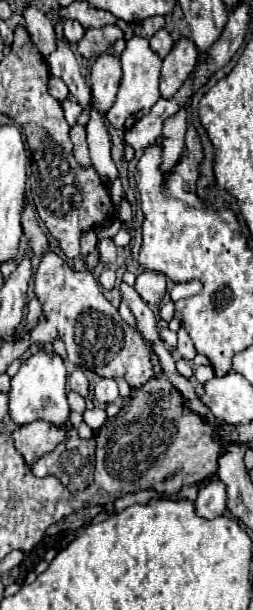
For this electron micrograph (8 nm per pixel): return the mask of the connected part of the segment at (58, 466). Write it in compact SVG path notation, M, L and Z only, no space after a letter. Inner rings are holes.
M68 428L66 438L34 466L36 476L56 476L68 490L84 490L92 484L94 476L94 438L82 440L76 428Z

